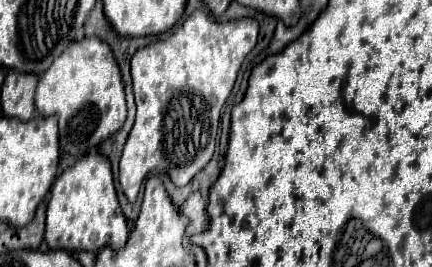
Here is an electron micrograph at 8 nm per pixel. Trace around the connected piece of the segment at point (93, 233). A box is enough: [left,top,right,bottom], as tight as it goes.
[45,153,129,251]

